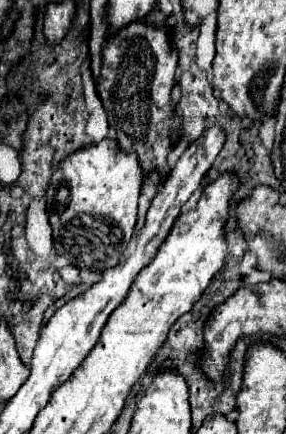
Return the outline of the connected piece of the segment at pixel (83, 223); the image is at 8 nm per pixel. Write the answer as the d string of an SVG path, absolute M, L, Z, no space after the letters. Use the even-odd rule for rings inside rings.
M114 138L84 146L54 170L48 190L48 220L54 232L54 250L78 270L102 272L120 262L138 216L142 170L136 154L124 154ZM58 188L68 188L70 202L56 202Z

